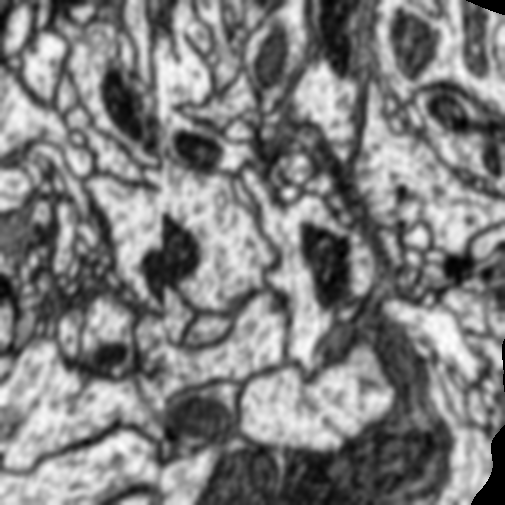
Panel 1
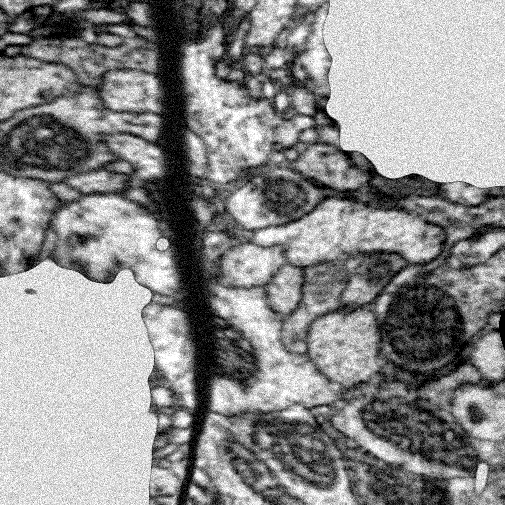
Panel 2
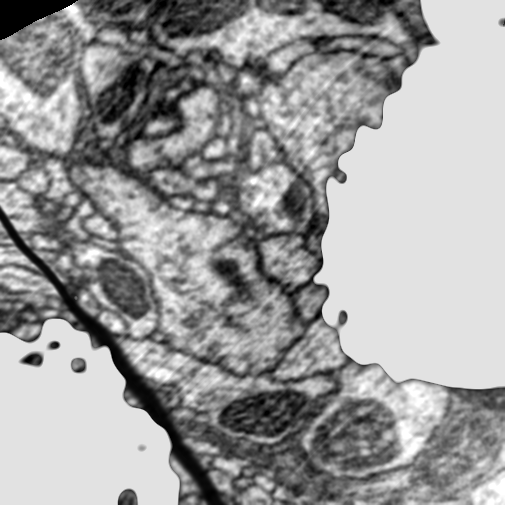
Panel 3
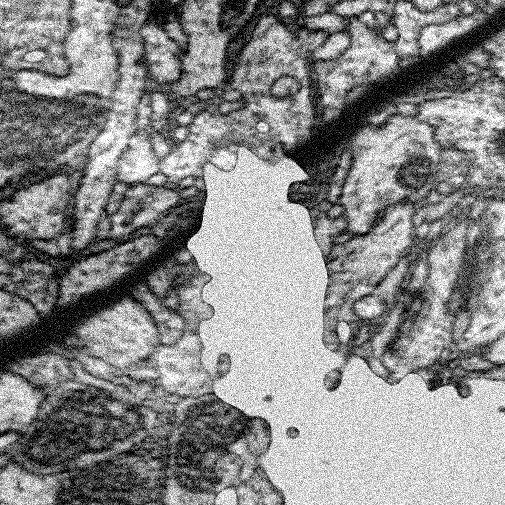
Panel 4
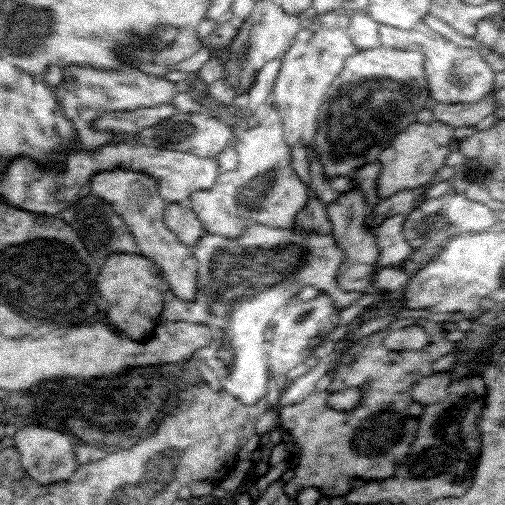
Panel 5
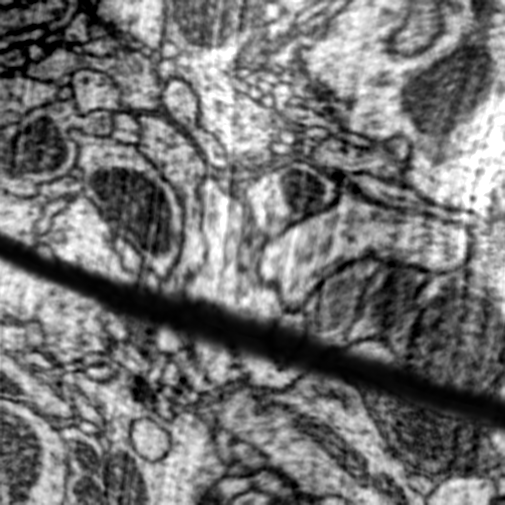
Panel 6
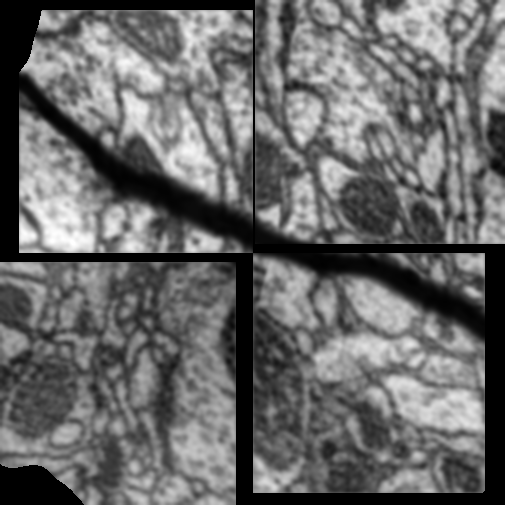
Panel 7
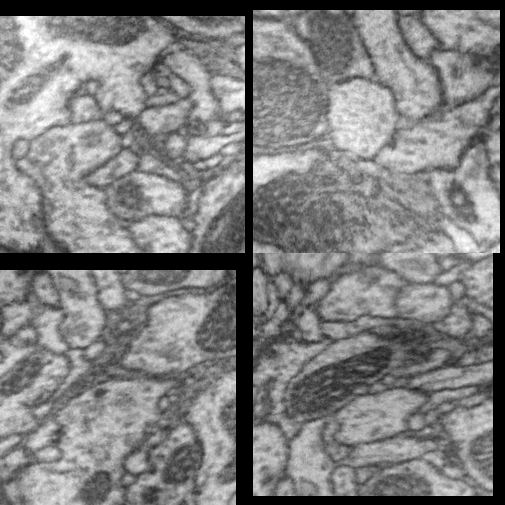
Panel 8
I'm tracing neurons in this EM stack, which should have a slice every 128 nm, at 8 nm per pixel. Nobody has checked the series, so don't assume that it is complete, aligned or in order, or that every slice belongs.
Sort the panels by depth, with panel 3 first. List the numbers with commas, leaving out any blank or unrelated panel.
3, 1, 8, 5, 6, 2, 4, 7

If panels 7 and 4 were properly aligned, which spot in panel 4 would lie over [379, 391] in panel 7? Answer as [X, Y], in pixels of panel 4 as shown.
[92, 394]

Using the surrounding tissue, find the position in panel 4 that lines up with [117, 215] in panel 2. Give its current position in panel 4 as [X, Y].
[381, 135]

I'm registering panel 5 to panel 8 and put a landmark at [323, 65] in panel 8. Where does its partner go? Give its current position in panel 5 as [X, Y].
[92, 259]

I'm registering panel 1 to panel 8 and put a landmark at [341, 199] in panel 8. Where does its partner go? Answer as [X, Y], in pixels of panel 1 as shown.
[337, 444]

